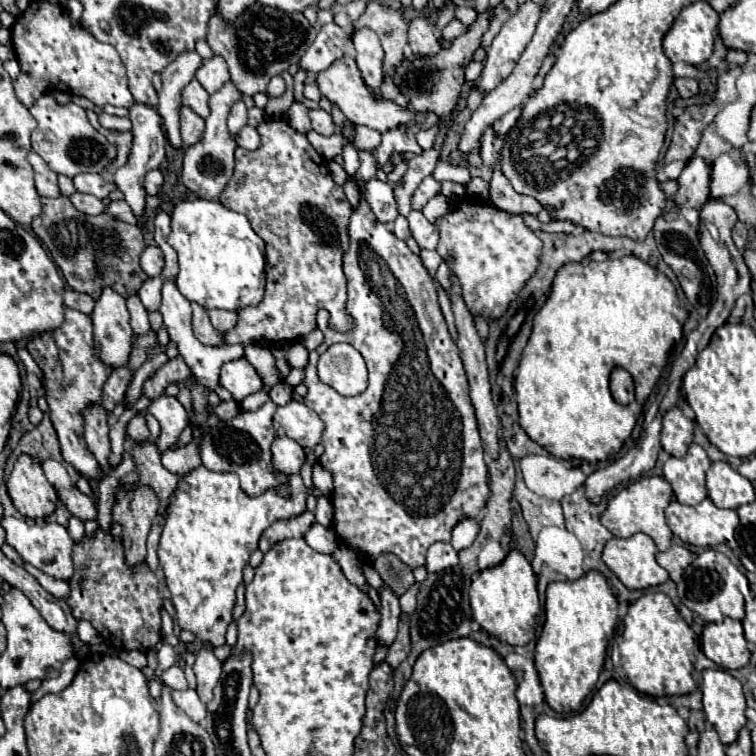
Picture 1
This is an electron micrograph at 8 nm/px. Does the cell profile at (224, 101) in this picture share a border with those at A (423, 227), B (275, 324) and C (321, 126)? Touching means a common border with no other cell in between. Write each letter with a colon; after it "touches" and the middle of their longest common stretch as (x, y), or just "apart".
A: apart
B: touches (231, 175)
C: apart

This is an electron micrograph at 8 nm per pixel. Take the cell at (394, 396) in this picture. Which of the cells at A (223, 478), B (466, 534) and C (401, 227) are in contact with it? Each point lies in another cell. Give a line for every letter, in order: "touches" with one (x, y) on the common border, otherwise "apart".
A: apart
B: touches (454, 527)
C: touches (397, 237)

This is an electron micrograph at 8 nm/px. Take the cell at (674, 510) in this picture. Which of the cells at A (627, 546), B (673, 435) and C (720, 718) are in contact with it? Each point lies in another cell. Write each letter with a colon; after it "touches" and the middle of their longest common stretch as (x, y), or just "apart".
A: apart
B: apart
C: apart

